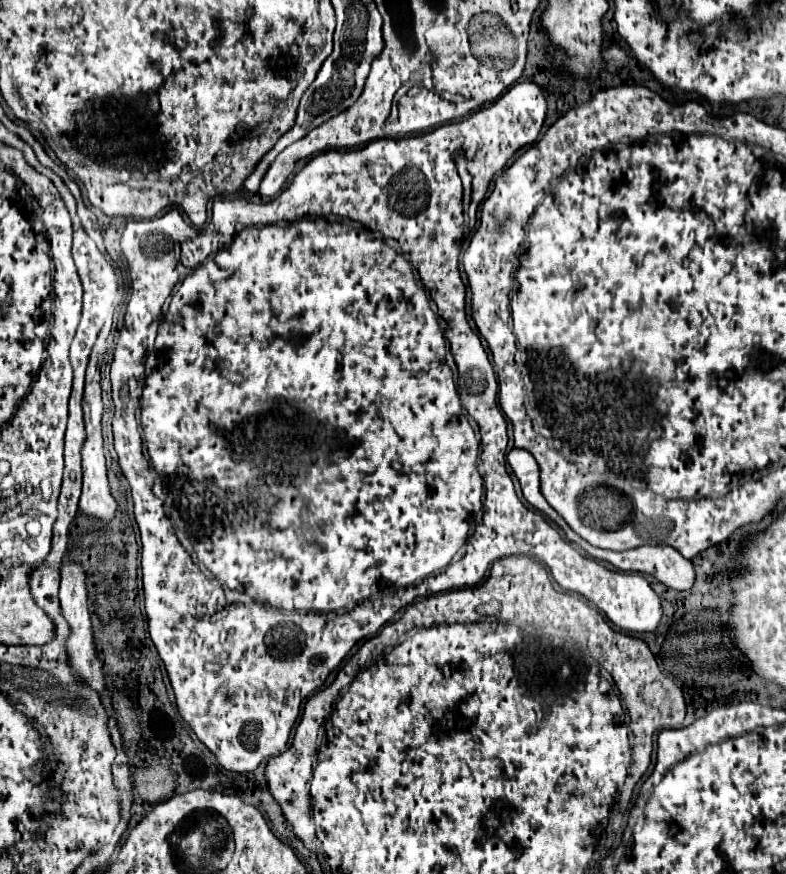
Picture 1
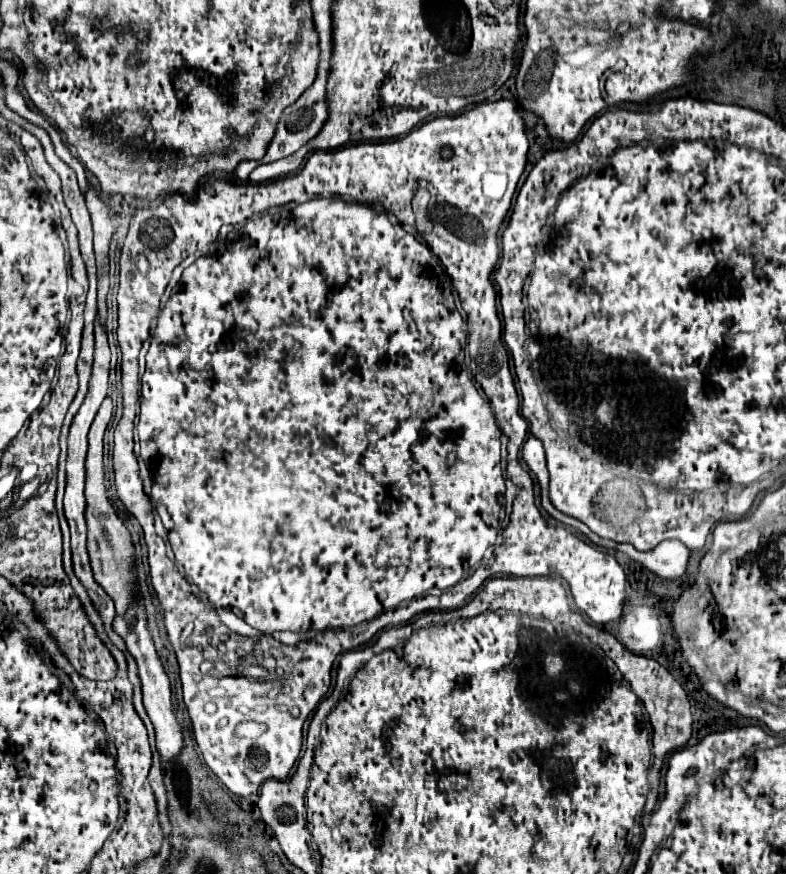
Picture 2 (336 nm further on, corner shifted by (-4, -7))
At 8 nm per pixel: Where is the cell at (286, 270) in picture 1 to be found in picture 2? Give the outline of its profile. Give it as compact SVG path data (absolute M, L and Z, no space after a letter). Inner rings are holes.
M498 100L498 102L488 102L488 104L480 104L480 106L476 106L476 108L470 108L470 110L464 110L464 112L462 112L462 114L458 114L458 116L456 116L456 114L454 114L454 116L438 116L438 118L432 118L432 120L428 120L428 122L424 122L424 124L422 124L422 126L418 126L418 128L414 128L414 130L410 130L410 132L408 132L408 134L406 134L406 136L402 136L402 138L398 138L398 140L392 140L392 142L376 142L376 144L374 144L374 142L366 142L366 144L358 144L358 146L350 146L350 148L342 148L342 150L334 150L334 152L332 152L332 150L328 150L328 152L326 152L326 150L316 150L316 152L314 152L314 154L312 154L312 156L310 156L310 158L308 158L308 162L306 162L306 164L304 164L304 168L302 168L302 170L300 170L300 172L298 172L298 174L294 174L294 176L286 176L286 178L280 178L280 180L274 180L274 182L270 182L270 184L232 184L232 182L226 182L226 180L216 180L216 178L212 178L212 180L208 180L208 182L204 182L204 184L202 184L202 186L200 186L200 188L198 188L198 190L196 190L196 196L194 196L194 198L190 198L190 196L186 196L186 194L172 194L172 196L168 196L168 198L166 198L166 200L162 200L162 202L160 202L160 204L158 204L158 206L154 206L154 208L148 208L148 210L142 210L142 212L140 212L140 210L136 210L136 214L134 214L134 216L132 216L132 222L130 222L130 230L128 230L128 236L126 236L126 240L124 240L124 246L122 246L122 256L120 256L120 288L118 288L118 332L116 332L116 340L118 340L118 346L120 346L120 352L121 352L121 354L122 354L122 357L121 357L121 370L122 370L122 381L121 381L121 382L122 382L122 404L124 404L124 414L122 414L122 418L120 418L120 422L118 422L118 426L116 426L116 430L114 430L114 452L112 452L112 464L114 464L114 486L116 486L116 496L118 496L118 500L120 500L120 502L122 502L122 504L124 504L124 506L126 506L126 510L128 510L128 512L130 512L130 514L132 514L132 516L134 516L134 518L136 518L136 520L138 520L138 522L140 522L140 526L142 526L142 530L144 530L144 538L146 538L146 544L148 544L148 562L150 562L150 576L152 576L152 586L154 586L154 590L156 590L156 594L158 594L158 600L160 600L160 604L162 604L162 608L164 608L164 624L166 624L166 630L168 630L168 636L170 636L170 642L172 642L172 646L174 646L174 650L176 650L176 656L178 656L178 664L180 664L180 680L182 680L182 688L184 688L184 704L186 704L186 708L188 708L188 714L190 714L190 718L192 718L192 726L194 726L194 736L196 736L196 742L198 742L198 748L200 748L200 752L202 752L202 756L204 756L204 762L206 762L206 766L208 766L208 768L210 768L210 770L212 770L212 772L214 772L214 774L216 774L216 776L218 776L218 778L220 778L220 780L222 780L222 782L224 782L224 784L226 784L226 788L228 788L228 790L230 790L230 792L232 792L232 794L234 794L234 796L236 796L236 798L238 798L238 800L239 800L239 805L240 805L240 807L242 807L242 808L243 808L243 810L246 810L246 811L247 811L247 812L250 812L250 813L251 813L251 814L252 814L252 816L254 816L254 820L256 820L256 821L260 821L260 820L261 820L261 816L260 816L260 813L259 813L259 810L258 810L258 809L257 809L257 805L256 805L256 804L257 804L257 801L258 801L258 799L259 799L259 797L260 797L260 790L261 790L261 787L260 787L260 786L262 786L262 782L266 782L266 780L270 780L270 778L274 778L274 780L286 780L286 776L288 776L288 774L290 774L290 770L292 770L292 766L294 766L294 762L296 762L296 758L298 758L298 754L300 754L300 748L302 748L302 726L304 726L304 722L306 722L306 718L308 718L308 716L310 716L310 712L312 712L312 710L314 710L314 708L316 708L316 706L318 706L318 702L320 702L320 700L322 700L322 698L324 698L324 694L326 694L326 692L328 692L328 688L330 688L330 670L332 670L332 664L334 664L334 660L336 660L336 656L338 656L338 654L344 654L344 652L348 652L348 650L354 650L354 648L360 648L360 646L364 646L364 644L368 644L368 642L370 642L370 640L372 640L372 636L374 636L374 634L376 634L376 632L380 632L380 630L384 630L384 628L386 628L386 626L396 626L396 624L404 624L404 622L408 622L408 620L410 620L410 618L414 618L414 616L416 616L416 614L422 614L422 612L426 612L426 610L454 610L454 608L460 608L460 606L464 606L464 602L466 602L466 598L468 598L468 596L470 596L470 594L474 594L474 590L476 590L476 588L478 588L478 586L480 586L480 584L482 584L482 582L484 582L484 580L486 580L486 578L490 578L490 576L492 576L492 574L496 574L496 572L502 572L502 574L512 574L512 576L550 576L550 574L556 574L556 576L562 576L562 578L564 578L564 580L566 580L566 582L568 582L568 584L570 584L570 590L572 590L572 596L574 596L574 602L576 602L576 606L578 606L578 609L579 609L579 610L580 610L580 611L581 611L581 612L582 612L582 614L583 614L583 615L585 615L585 616L586 616L586 617L587 617L587 618L588 618L588 619L589 619L589 620L590 620L590 621L591 621L591 622L596 622L596 624L604 624L604 622L610 622L610 620L616 620L616 618L620 618L620 614L622 614L622 602L624 602L624 588L626 588L626 574L624 574L624 570L622 570L622 566L620 566L620 564L618 564L618 562L616 562L616 558L614 558L614 556L608 556L608 554L600 554L600 552L598 552L598 550L596 550L596 548L594 548L594 546L590 546L590 544L588 544L588 542L584 542L584 540L580 540L580 538L578 538L578 536L576 536L576 534L572 534L572 532L570 532L570 530L566 530L566 528L564 528L564 526L552 526L552 524L548 524L548 522L546 522L546 520L544 520L544 516L542 516L542 514L540 514L540 510L538 510L538 508L536 508L536 504L534 504L534 484L532 484L532 478L530 478L530 474L528 474L528 472L526 472L526 470L524 470L524 468L522 468L522 466L520 466L520 460L518 460L518 454L520 454L520 448L522 448L522 442L524 442L524 438L526 438L526 430L528 430L528 424L526 424L526 420L524 420L524 418L522 418L522 416L520 416L520 412L518 412L518 410L520 410L520 400L518 400L518 394L516 394L516 386L514 386L514 378L512 378L512 374L510 374L510 366L508 366L508 352L506 352L506 346L504 346L504 340L502 340L502 324L500 324L500 318L498 318L498 310L496 310L496 288L494 288L494 284L492 284L492 280L490 280L490 276L492 276L492 270L494 270L494 266L496 266L496 262L497 262L497 260L498 260L498 258L499 258L499 256L500 256L500 248L498 248L498 236L496 236L496 234L498 234L498 230L500 230L500 226L502 226L502 222L504 222L504 218L506 218L506 214L508 214L508 210L510 210L510 202L512 202L512 194L514 194L514 190L516 190L516 184L518 184L518 178L520 178L520 176L522 176L522 172L524 172L524 166L526 166L526 152L528 152L528 138L526 138L526 130L524 130L524 120L522 120L522 118L520 118L520 114L518 114L518 110L516 110L516 106L514 106L514 102L510 102L510 100ZM486 172L500 172L500 174L506 174L506 176L508 176L508 188L506 188L506 192L504 192L504 196L502 196L502 200L488 200L488 198L484 198L484 194L482 194L482 176L484 176L484 174L486 174ZM416 188L426 188L426 190L428 190L428 192L430 192L430 196L438 196L438 200L434 200L434 202L436 202L436 204L438 204L438 202L440 202L440 208L454 208L454 206L456 206L456 208L454 208L454 216L434 216L434 218L432 218L432 222L434 222L434 230L432 230L432 232L430 232L430 234L424 234L424 240L426 240L426 244L428 244L428 246L430 246L430 248L428 248L428 246L426 246L426 244L422 244L422 242L418 242L418 240L416 240L416 236L414 236L414 234L410 234L410 232L406 232L406 230L404 230L404 228L402 228L402 224L408 224L408 220L406 220L406 214L402 214L402 212L408 212L408 214L410 214L410 212L412 212L412 206L410 206L410 202L412 202L412 196L414 196L414 192L416 192ZM324 194L328 194L328 198L326 198L326 196L324 196ZM304 198L308 198L308 200L304 200ZM452 198L466 198L466 200L462 200L462 204L454 204L454 206L448 206L448 204L450 204L450 202L452 202ZM290 200L304 200L304 202L290 202ZM448 200L450 200L450 202L448 202ZM288 202L290 202L290 204L288 204ZM274 204L282 204L282 206L274 206ZM372 204L380 204L380 206L382 206L382 208L384 208L384 210L388 210L388 212L392 212L392 214L396 214L396 216L398 216L398 220L400 220L400 224L392 224L392 222L390 222L390 220L388 220L388 216L386 216L386 212L378 212L378 210L374 210L374 206L372 206ZM254 212L260 212L260 214L262 214L262 216L260 216L260 218L252 218L252 214L254 214ZM484 214L486 214L486 218L484 218ZM224 224L230 224L230 226L236 226L236 224L238 224L238 226L240 226L240 224L242 224L242 226L240 226L240 228L236 228L236 230L230 230L230 232L228 232L228 236L226 236L226 240L218 240L218 242L214 242L214 240L216 240L216 236L218 236L218 232L220 232L220 228L222 228L222 226L224 226ZM172 234L174 234L174 238L172 238ZM212 242L214 242L214 244L212 244ZM208 244L212 244L212 246L210 246L210 248L206 248L206 246L208 246ZM226 244L230 244L230 246L226 246ZM204 248L206 248L206 252L198 252L198 250L204 250ZM194 252L196 252L196 254L194 254ZM432 252L434 252L434 254L436 254L436 256L438 256L438 258L440 258L440 260L442 260L442 264L444 264L444 266L446 266L446 270L448 270L448 274L450 274L450 276L448 276L448 274L446 274L446 270L444 270L444 268L442 268L442 264L440 264L440 260L438 260L438 258L436 258L436 256L434 256L434 254L432 254ZM190 254L194 254L194 256L196 256L196 260L194 260L194 262L192 262L192 264L190 264L190 266L188 266L188 268L186 268L186 270L184 270L184 272L182 272L182 278L180 278L180 282L178 282L178 286L174 286L174 288L172 288L172 296L170 296L170 298L168 298L168 302L166 302L166 304L164 304L164 308L162 308L162 310L160 310L160 314L158 314L158 308L160 308L160 298L162 298L162 294L164 294L164 290L166 290L166 286L168 286L168 282L170 282L170 276L172 276L172 270L174 270L174 268L176 268L176 266L178 266L178 264L180 264L180 262L182 262L182 260L184 260L184 258L186 258L186 256L190 256ZM450 278L452 278L452 284L454 284L454 288L456 288L456 290L458 290L458 294L460 294L460 300L462 300L462 308L464 308L464 310L466 310L466 312L468 312L468 314L466 314L466 316L468 316L468 332L464 332L464 320L462 320L462 316L460 316L460 312L458 312L458 310L456 310L456 304L454 304L454 296L452 296L452 288L446 288L446 286L440 286L440 280L450 280ZM312 296L314 296L314 298L312 298ZM154 316L158 316L158 322L156 322L156 328L154 328L154 334L152 334L152 338L150 338L150 348L148 348L148 354L146 354L146 372L144 372L144 376L142 376L142 392L140 392L140 422L138 422L138 436L135 436L135 427L134 427L134 424L135 424L135 422L134 422L134 416L136 416L136 406L138 406L138 399L139 399L139 394L138 394L138 392L139 392L139 389L140 389L140 379L139 379L139 375L138 375L138 371L139 371L139 367L138 367L138 352L140 352L140 348L142 348L142 342L144 342L144 340L146 340L146 338L148 338L148 336L150 336L150 324L152 324L152 320L154 320ZM466 336L468 336L468 352L470 352L470 370L472 370L472 376L474 376L474 378L476 378L476 380L478 380L478 382L480 382L480 386L482 386L482 388L484 388L484 392L486 392L486 396L488 396L488 398L490 398L490 402L492 402L492 406L494 406L494 412L496 412L496 418L494 418L494 414L492 414L492 408L490 408L490 404L488 404L488 402L486 402L486 400L484 400L484 398L482 398L482 396L480 396L480 394L478 394L478 390L476 390L476 386L474 386L474 382L472 382L472 376L470 376L470 372L468 372L468 366L466 366L466 360L464 360L464 348L466 348ZM196 374L198 374L198 380L196 380ZM496 420L498 420L498 424L496 424ZM498 426L500 426L500 428L498 428ZM132 428L134 428L134 438L132 438ZM500 430L502 430L502 432L504 432L504 434L506 434L506 436L508 436L508 466L506 466L506 472L508 472L508 478L510 478L510 480L512 480L512 482L514 482L514 484L516 484L516 486L520 486L520 488L522 488L522 490L520 490L520 492L518 492L518 496L516 496L516 500L514 500L514 510L512 510L512 514L510 514L510 524L508 524L508 526L506 526L506 530L504 530L504 542L502 542L502 548L495 548L495 546L496 546L496 543L497 543L497 538L498 538L498 530L500 530L500 512L502 512L502 506L504 506L504 492L506 492L506 486L504 486L504 476L502 476L502 468L500 468ZM134 439L135 439L135 444L134 444ZM139 440L140 440L140 443L139 443ZM134 453L135 453L135 455L136 455L136 456L134 456ZM141 456L142 456L142 457L141 457ZM136 457L137 457L137 460L138 460L138 457L140 457L140 458L141 458L141 459L142 459L142 460L143 460L143 461L144 461L144 464L146 464L146 468L148 468L148 470L150 470L150 478L152 478L152 492L150 492L150 500L152 500L152 504L150 504L150 500L148 500L148 496L146 496L146 494L144 494L144 490L142 490L142 480L140 480L140 476L138 476L138 470L139 470L139 468L138 468L138 462L136 462ZM152 506L154 506L154 508L156 508L156 512L158 512L158 514L160 514L160 518L162 518L162 524L164 524L164 528L166 528L166 535L165 535L165 536L163 536L163 537L161 537L161 536L158 536L158 534L156 534L156 530L154 530L154 508L152 508ZM266 526L268 526L268 528L266 528ZM496 536L497 536L497 538L496 538ZM160 537L161 537L161 538L160 538ZM167 538L168 538L168 542L170 542L170 546L172 546L172 552L174 552L174 556L176 556L176 562L177 562L177 563L178 563L178 564L179 564L179 566L181 566L181 567L182 567L182 568L184 568L184 572L186 572L186 573L185 573L185 576L184 576L184 575L182 575L182 574L180 574L180 572L179 572L179 569L178 569L178 567L177 567L177 566L176 566L176 564L175 564L175 563L174 563L174 562L172 562L172 560L170 560L170 558L168 558L168 554L166 554L166 551L167 551L167 549L166 549L166 547L167 547L167 545L168 545L168 544L169 544L169 543L166 543L166 544L164 544L164 541L166 541L166 540L167 540ZM162 539L163 539L163 540L162 540ZM482 556L484 556L484 557L483 557L483 559L482 559ZM177 560L178 560L178 561L177 561ZM480 560L481 560L481 562L482 562L482 563L485 563L485 564L486 564L486 565L489 565L489 566L490 566L490 565L491 565L491 564L492 564L492 566L490 566L490 568L486 568L486 566L478 566L478 568L474 568L474 576L470 576L470 568L472 568L472 566L476 566L476 564L478 564L478 562L480 562ZM179 562L180 562L180 563L179 563ZM340 562L342 562L342 564L340 564ZM181 564L182 564L182 565L181 565ZM187 576L188 576L188 578L190 578L190 580L192 580L192 582L191 582L191 581L190 581L190 580L188 580L188 578L187 578ZM184 577L185 577L185 578L184 578ZM186 579L187 579L187 580L186 580ZM188 581L189 581L189 582L188 582ZM193 582L194 582L194 586L195 586L195 584L196 584L196 586L197 586L197 588L198 588L198 590L199 590L199 588L200 588L200 590L202 590L202 592L204 592L204 594L206 594L206 596L208 596L208 600L210 600L210 604L212 604L212 606L214 606L214 609L215 609L215 610L217 610L217 611L216 611L216 613L217 613L217 615L218 615L218 617L219 617L219 619L220 619L220 621L221 621L221 622L222 622L222 623L224 623L224 624L225 624L225 625L226 625L226 626L227 626L227 627L228 627L228 628L229 628L229 629L230 629L230 630L231 630L231 631L232 631L232 632L234 632L234 633L236 633L236 634L232 634L232 632L230 632L230 634L228 634L228 648L230 648L230 654L228 654L228 656L230 656L230 658L226 658L226 660L228 660L228 662L226 662L226 660L224 660L224 656L222 656L222 666L224 666L224 670L222 670L222 672L200 672L200 664L202 664L202 660L204 660L204 658L202 658L202 652L200 652L200 650L182 650L182 648L180 648L180 634L182 634L182 630L184 630L184 626L186 626L186 624L188 624L188 622L192 622L192 621L193 621L193 617L197 617L197 616L199 616L199 613L200 613L200 609L199 609L199 612L198 612L198 605L199 605L199 604L200 604L200 603L201 603L201 598L200 598L200 597L199 597L199 596L197 596L197 595L194 595L194 594L192 594L192 586L190 586L190 583L191 583L191 584L192 584L192 585L193 585ZM458 582L462 582L462 584L458 584ZM452 586L454 586L454 588L452 588ZM432 588L440 588L440 590L442 590L442 594L440 594L440 596L432 596L432 594L430 594L430 590L432 590ZM247 623L248 623L248 624L247 624ZM249 624L250 624L250 625L249 625ZM251 626L252 626L252 627L251 627ZM255 628L256 628L256 632L257 632L257 633L258 633L258 634L259 634L259 636L258 636L258 637L255 637L255 638L252 638L252 637L251 637L251 632L252 632L252 633L253 633L253 634L254 634L254 629L255 629ZM259 630L260 630L260 631L259 631ZM274 630L288 630L288 631L276 631L276 632L274 632ZM289 630L290 630L290 631L289 631ZM310 630L314 630L314 631L310 631ZM324 630L342 630L342 632L324 632ZM262 632L274 632L274 633L273 633L273 634L264 634L264 633L262 633ZM297 632L306 632L306 633L297 633ZM316 632L317 632L317 634L316 634ZM318 633L320 633L320 634L318 634ZM238 634L240 634L240 636L238 636ZM263 635L264 635L264 637L262 637L262 636L263 636ZM246 637L250 637L250 638L246 638ZM274 639L277 639L277 640L274 640ZM278 640L279 640L279 641L280 641L280 642L281 642L281 643L282 643L282 644L280 644L280 642L278 642ZM308 640L310 640L310 642L300 642L300 641L308 641ZM298 642L300 642L300 644L297 644L297 643L298 643ZM284 644L285 644L285 645L294 645L294 644L296 644L296 646L284 646ZM266 660L276 660L276 664L274 664L274 668L268 668L268 666L266 666ZM258 788L259 788L259 789L258 789ZM235 794L236 794L236 795L235 795ZM250 794L251 794L251 795L250 795ZM241 796L247 796L247 797L241 797Z

